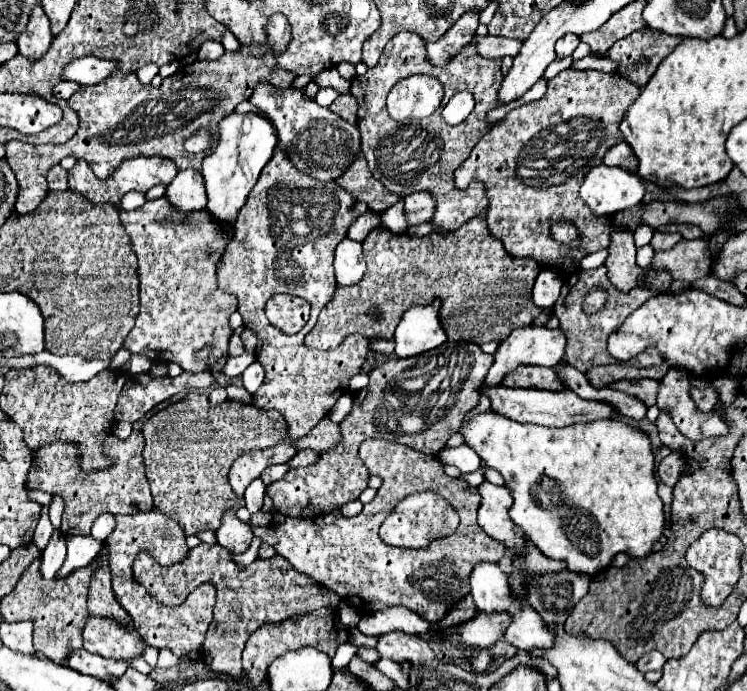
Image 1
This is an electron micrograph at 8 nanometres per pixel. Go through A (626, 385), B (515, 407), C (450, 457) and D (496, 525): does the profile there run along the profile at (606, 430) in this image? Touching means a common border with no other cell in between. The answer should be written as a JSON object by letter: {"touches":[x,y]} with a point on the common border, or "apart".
{"A":"apart","B":{"touches":[544,425]},"C":{"touches":[475,452]},"D":{"touches":[508,513]}}

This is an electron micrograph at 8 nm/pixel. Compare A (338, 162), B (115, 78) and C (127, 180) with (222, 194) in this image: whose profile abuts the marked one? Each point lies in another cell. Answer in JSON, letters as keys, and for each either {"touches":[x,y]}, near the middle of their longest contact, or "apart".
{"A":{"touches":[274,128]},"B":{"touches":[206,156]},"C":"apart"}

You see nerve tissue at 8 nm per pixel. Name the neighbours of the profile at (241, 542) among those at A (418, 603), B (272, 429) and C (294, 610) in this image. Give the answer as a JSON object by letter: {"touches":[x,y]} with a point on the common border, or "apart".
{"A":{"touches":[251,529]},"B":{"touches":[222,517]},"C":{"touches":[224,548]}}

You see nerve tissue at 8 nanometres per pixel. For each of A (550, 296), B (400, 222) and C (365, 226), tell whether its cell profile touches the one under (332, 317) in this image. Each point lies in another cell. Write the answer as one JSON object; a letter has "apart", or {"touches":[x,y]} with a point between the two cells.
{"A":{"touches":[532,289]},"B":{"touches":[391,230]},"C":{"touches":[370,231]}}

